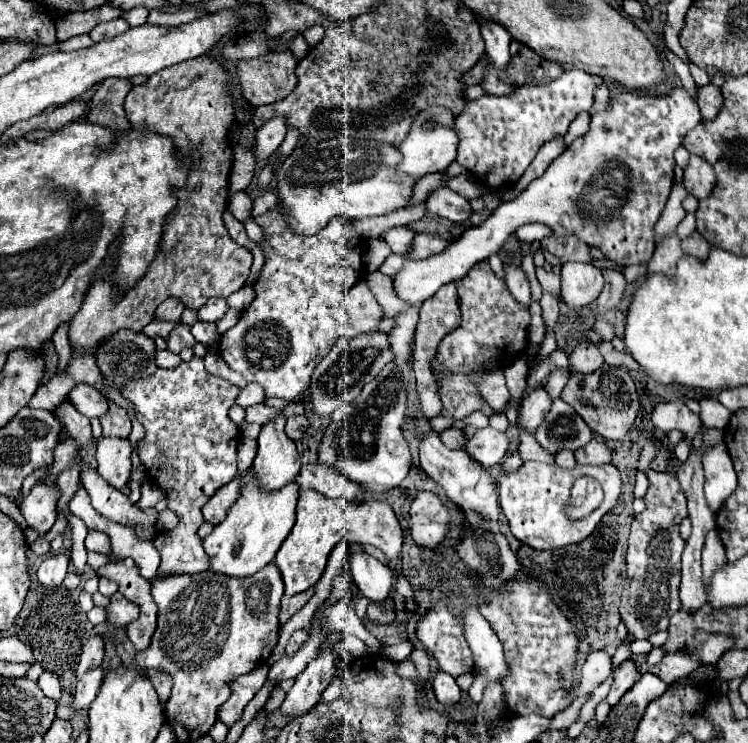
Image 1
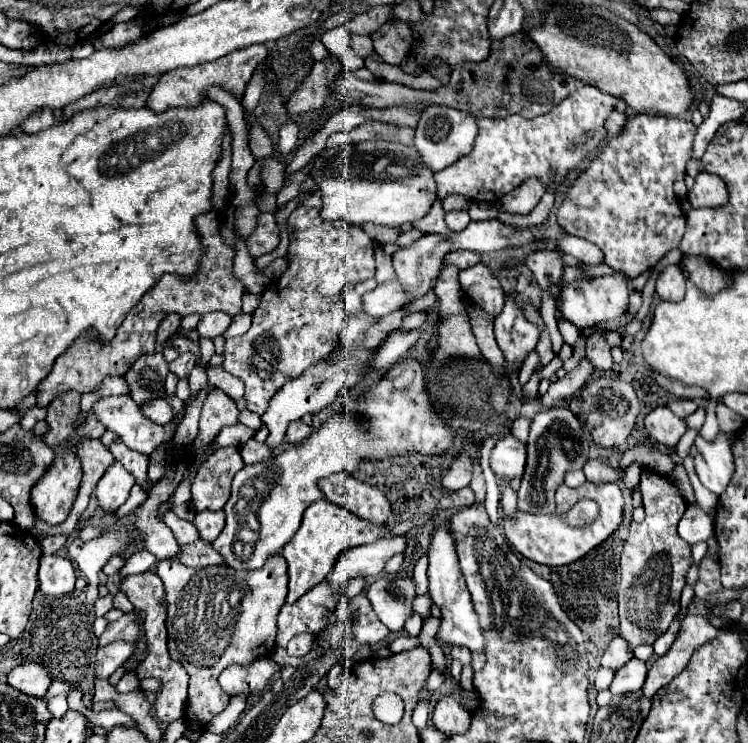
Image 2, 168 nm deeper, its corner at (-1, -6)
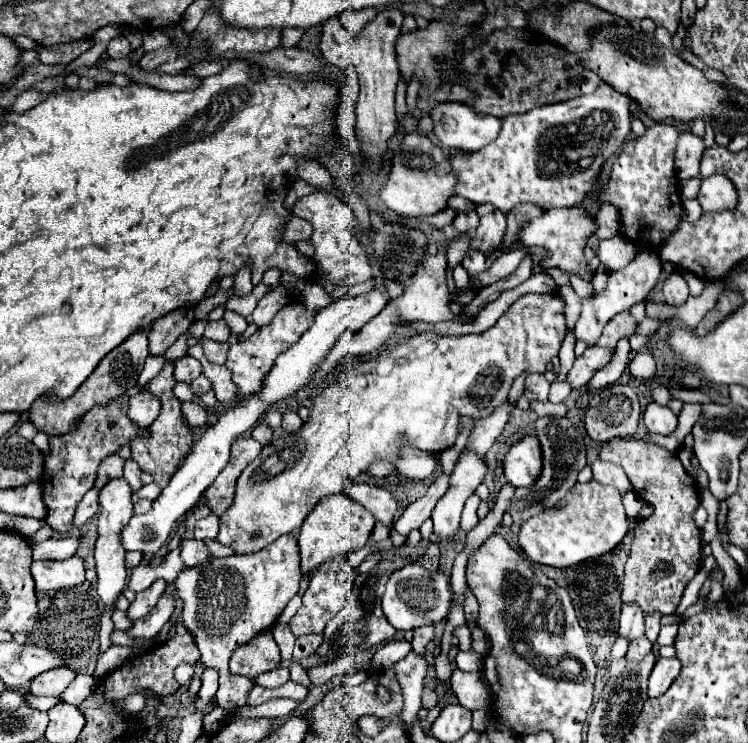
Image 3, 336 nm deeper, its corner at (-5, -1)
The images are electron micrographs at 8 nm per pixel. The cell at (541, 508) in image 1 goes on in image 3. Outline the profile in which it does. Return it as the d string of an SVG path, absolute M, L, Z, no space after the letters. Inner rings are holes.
M596 480L586 484L576 482L560 500L560 506L552 508L552 516L532 516L520 526L520 548L532 562L566 568L610 552L620 544L626 532L628 520L622 494Z

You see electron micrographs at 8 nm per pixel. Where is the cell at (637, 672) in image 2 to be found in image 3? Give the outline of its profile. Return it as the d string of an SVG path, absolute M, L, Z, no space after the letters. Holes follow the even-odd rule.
M644 636L644 638L638 638L636 642L632 642L628 646L628 652L626 652L626 664L628 666L634 666L634 664L640 664L644 660L644 656L652 650L652 642Z

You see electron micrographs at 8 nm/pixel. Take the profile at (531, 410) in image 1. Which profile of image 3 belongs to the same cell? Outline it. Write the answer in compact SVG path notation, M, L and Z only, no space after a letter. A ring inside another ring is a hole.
M598 346L586 348L586 352L580 358L576 358L572 370L566 376L566 382L574 390L586 388L590 378L596 374L596 370L600 370L602 366L606 366L610 362L610 356L612 356L612 350L608 350L608 348L598 348Z

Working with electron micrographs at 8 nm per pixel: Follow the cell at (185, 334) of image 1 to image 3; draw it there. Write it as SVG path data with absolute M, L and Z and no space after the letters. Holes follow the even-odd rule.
M188 354L174 362L174 376L178 382L192 382L200 374L202 374L202 364Z

